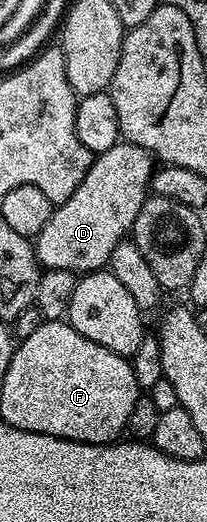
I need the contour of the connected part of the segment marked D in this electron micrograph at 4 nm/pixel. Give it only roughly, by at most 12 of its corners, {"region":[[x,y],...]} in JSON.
{"region":[[124,140],[36,236],[45,270],[108,267],[151,190],[152,154]]}

